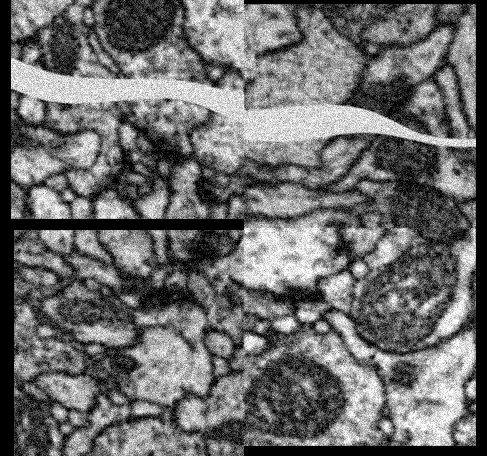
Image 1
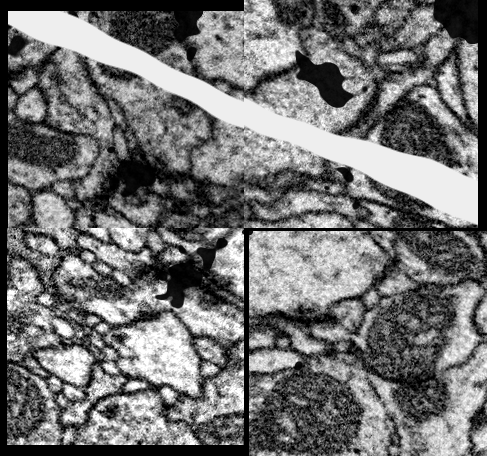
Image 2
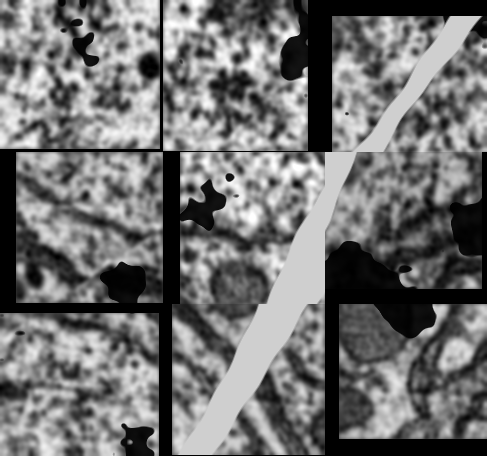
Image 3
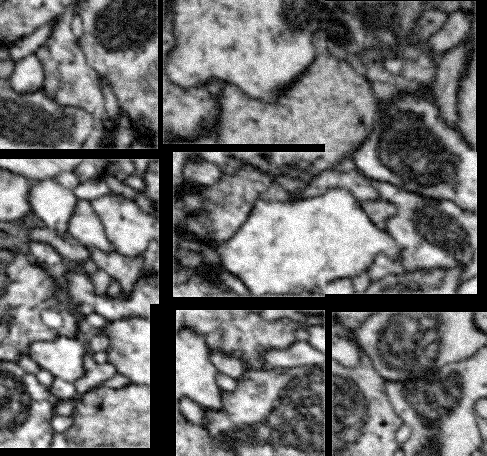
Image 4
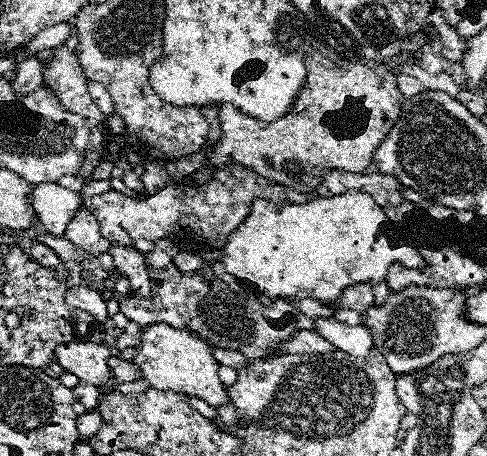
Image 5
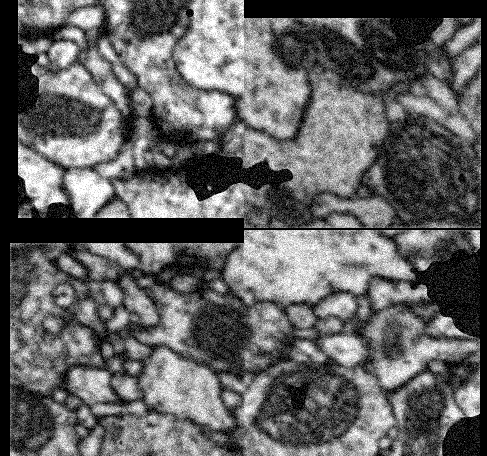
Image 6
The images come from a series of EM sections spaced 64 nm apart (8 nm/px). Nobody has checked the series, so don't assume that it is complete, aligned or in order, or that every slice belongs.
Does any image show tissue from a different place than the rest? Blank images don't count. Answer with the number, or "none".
3

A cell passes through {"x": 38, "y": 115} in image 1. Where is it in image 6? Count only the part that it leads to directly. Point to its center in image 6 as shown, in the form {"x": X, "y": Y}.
{"x": 62, "y": 54}

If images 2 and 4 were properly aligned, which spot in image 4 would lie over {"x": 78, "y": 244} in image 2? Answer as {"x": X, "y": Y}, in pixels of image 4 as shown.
{"x": 74, "y": 249}

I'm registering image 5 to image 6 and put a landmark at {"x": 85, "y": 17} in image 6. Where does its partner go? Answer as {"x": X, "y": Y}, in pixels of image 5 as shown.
{"x": 59, "y": 34}

